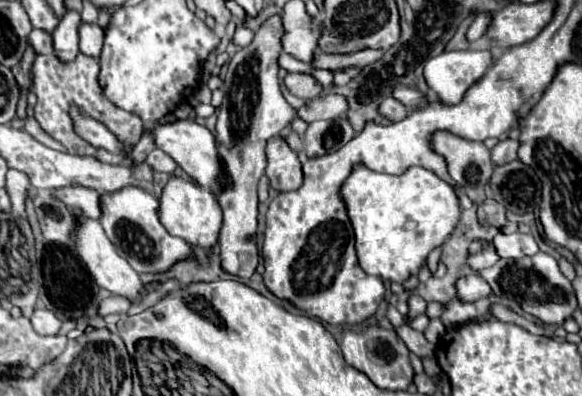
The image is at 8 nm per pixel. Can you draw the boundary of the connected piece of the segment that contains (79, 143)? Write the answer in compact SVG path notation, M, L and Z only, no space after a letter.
M78 53L78 56L74 61L70 63L60 63L56 57L50 57L50 55L38 55L34 59L34 65L32 65L32 73L34 73L34 91L38 95L38 101L36 101L36 109L34 109L34 115L40 123L40 127L50 135L54 137L56 141L60 141L68 153L72 155L92 155L104 163L122 163L124 161L124 155L110 155L108 151L104 149L96 149L92 145L88 145L82 137L78 137L72 129L72 121L70 121L70 115L68 115L68 107L70 105L78 105L82 107L90 117L106 123L106 127L116 133L126 145L136 145L138 139L142 137L142 129L144 129L144 123L142 119L136 115L136 113L126 113L124 109L118 109L112 101L106 101L106 95L102 93L102 87L98 85L98 57L88 57L84 53Z

